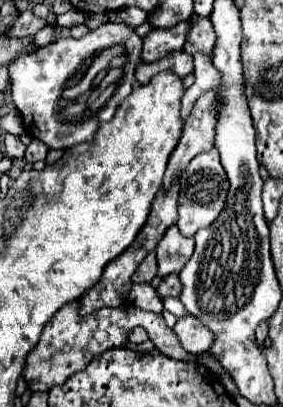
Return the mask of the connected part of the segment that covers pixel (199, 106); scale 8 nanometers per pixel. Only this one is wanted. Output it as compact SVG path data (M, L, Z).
M205 93L195 103L195 109L185 121L183 135L179 145L169 157L169 165L163 179L163 189L167 191L173 179L189 165L189 161L203 153L211 151L215 145L215 93Z

